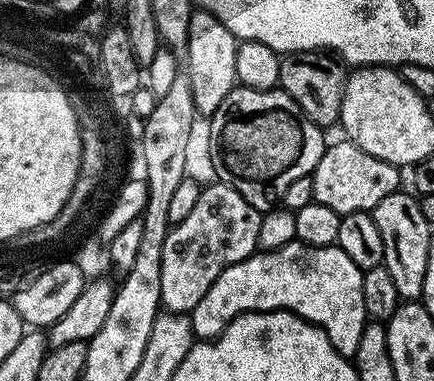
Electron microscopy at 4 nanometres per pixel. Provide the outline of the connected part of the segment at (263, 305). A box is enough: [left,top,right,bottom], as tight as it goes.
[189,242,369,357]

